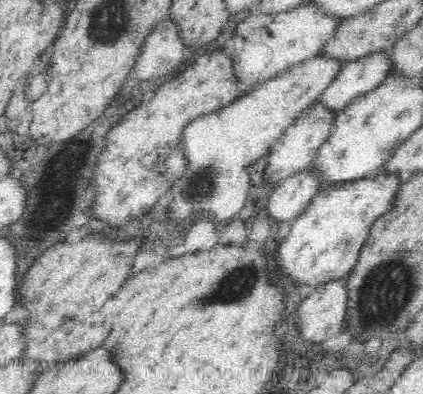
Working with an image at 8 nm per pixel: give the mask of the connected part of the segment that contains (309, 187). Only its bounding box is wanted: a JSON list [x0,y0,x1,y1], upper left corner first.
[266,168,322,223]

